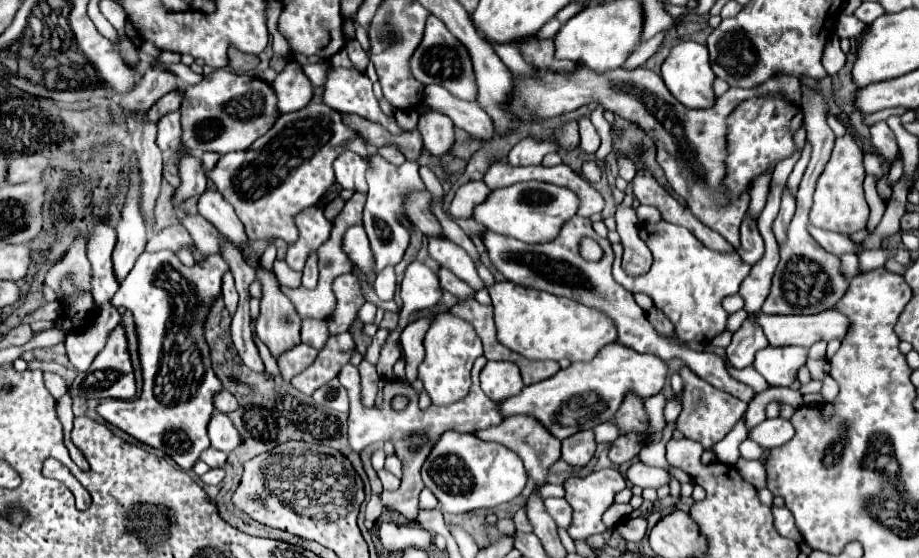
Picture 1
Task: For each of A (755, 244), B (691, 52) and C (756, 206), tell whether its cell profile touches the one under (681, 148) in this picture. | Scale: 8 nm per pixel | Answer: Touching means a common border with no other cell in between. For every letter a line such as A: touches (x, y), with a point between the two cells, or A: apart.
A: touches (739, 232)
B: touches (681, 101)
C: touches (748, 204)

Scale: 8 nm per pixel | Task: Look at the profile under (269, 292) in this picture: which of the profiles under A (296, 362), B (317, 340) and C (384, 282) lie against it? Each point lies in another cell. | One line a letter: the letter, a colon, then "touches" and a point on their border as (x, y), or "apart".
A: touches (289, 349)
B: touches (299, 332)
C: apart

